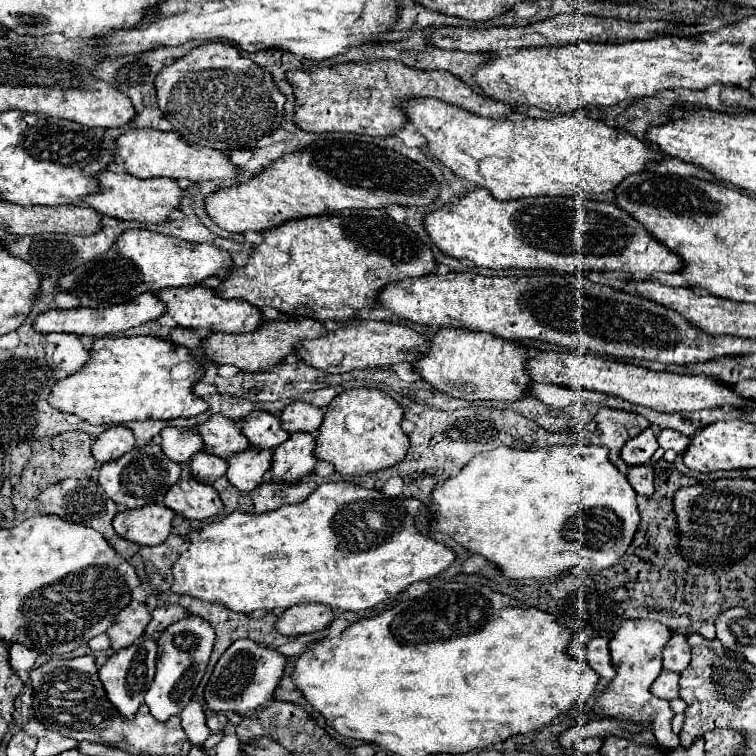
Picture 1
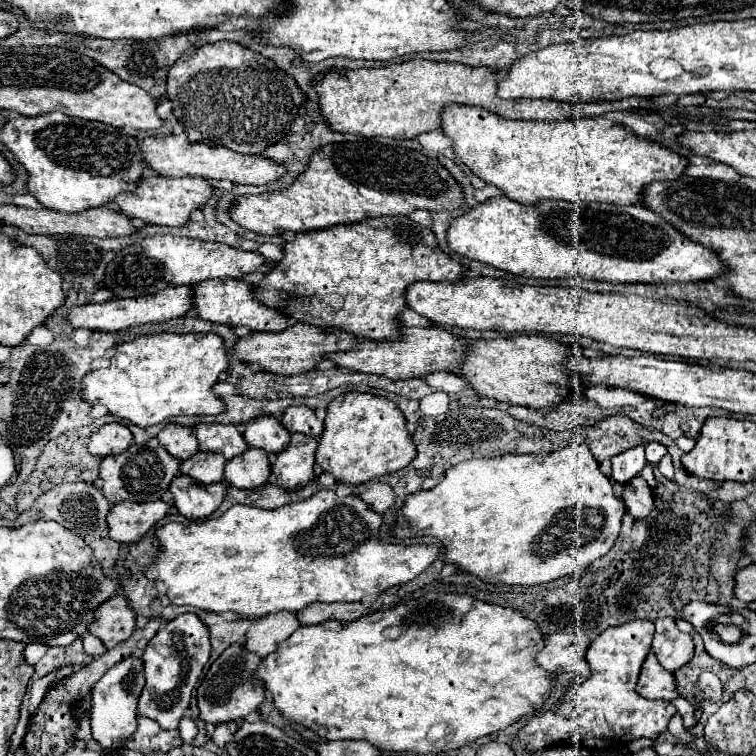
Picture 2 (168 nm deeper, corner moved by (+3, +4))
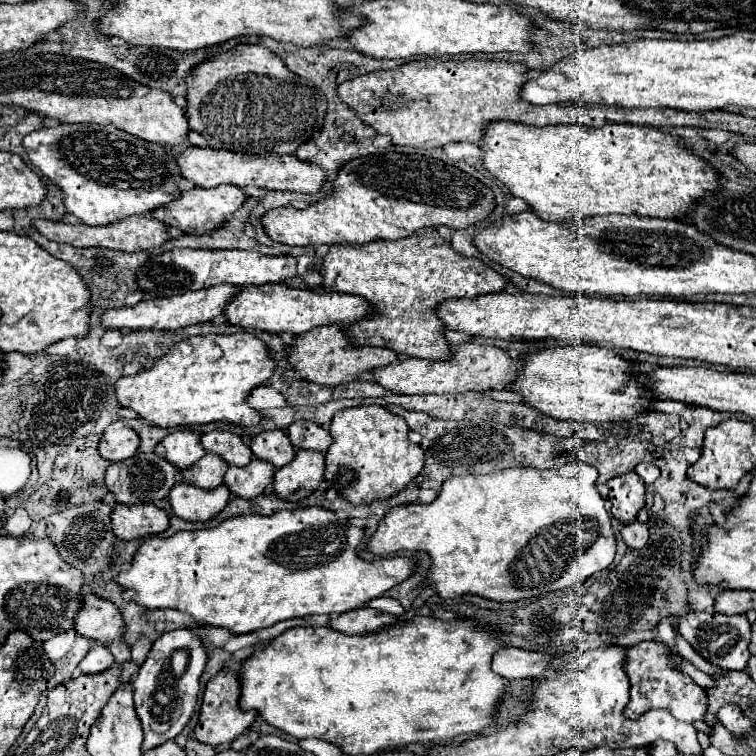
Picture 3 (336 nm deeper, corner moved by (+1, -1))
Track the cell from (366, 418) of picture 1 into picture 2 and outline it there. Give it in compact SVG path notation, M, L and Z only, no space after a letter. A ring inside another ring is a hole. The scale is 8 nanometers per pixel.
M352 391L338 395L326 411L324 433L316 449L316 463L338 481L362 485L386 473L404 469L416 457L416 445L406 431L404 413L386 397Z

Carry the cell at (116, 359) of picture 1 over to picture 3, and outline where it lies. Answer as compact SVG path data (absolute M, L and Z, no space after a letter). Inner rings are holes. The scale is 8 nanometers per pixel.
M248 332L196 336L176 342L166 354L156 358L154 364L146 366L136 376L122 376L116 382L114 392L120 406L134 410L140 420L158 428L208 422L254 426L260 422L260 414L246 404L246 396L272 376L274 366L266 346Z

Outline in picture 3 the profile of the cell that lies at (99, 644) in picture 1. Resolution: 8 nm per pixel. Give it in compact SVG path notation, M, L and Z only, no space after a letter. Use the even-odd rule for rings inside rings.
M96 644L96 646L86 654L86 658L82 658L82 662L80 662L78 666L80 666L80 670L82 670L84 674L98 674L98 672L106 670L112 662L114 662L114 656L108 652L108 648L102 646L102 644Z

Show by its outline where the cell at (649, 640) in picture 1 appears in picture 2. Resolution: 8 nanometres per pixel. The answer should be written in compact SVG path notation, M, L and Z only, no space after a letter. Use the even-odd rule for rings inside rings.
M628 621L602 631L586 651L590 677L580 685L572 683L558 705L540 711L516 733L516 739L524 749L540 751L554 745L582 745L592 741L594 751L620 751L634 739L656 739L662 735L676 713L676 707L672 701L648 701L636 693L636 681L644 657L650 651L652 637L652 621Z

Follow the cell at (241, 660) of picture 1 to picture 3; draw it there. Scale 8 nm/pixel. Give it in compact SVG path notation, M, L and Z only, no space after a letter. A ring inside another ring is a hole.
M220 670L206 684L206 690L204 690L204 696L202 696L200 720L196 724L194 738L198 742L210 744L210 746L232 742L234 738L238 738L254 722L254 718L258 716L256 710L242 710L238 700L240 700L240 676L238 676L238 672L234 672L234 670Z

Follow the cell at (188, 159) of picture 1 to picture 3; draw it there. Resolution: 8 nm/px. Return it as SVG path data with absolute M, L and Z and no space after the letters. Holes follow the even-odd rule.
M190 146L176 158L176 164L180 168L180 174L186 180L192 180L200 188L234 184L234 186L258 186L264 190L294 190L294 192L314 194L322 188L322 182L324 182L324 172L318 166L302 162L292 154L250 156L250 154L232 152L232 150L214 150L214 148Z

